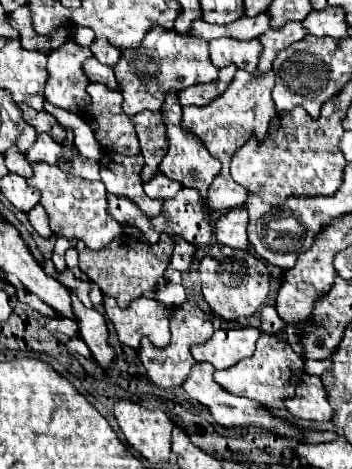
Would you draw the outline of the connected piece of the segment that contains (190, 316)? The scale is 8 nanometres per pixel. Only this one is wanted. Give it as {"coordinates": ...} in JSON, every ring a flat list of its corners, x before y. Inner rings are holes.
{"coordinates":[[185,302,183,306,179,306,171,318,171,342,165,348,157,348,151,344,151,340,143,340,141,348,139,348,139,358,147,370,147,376,161,388,175,388,181,386,191,368,195,366,195,358,191,356,191,346,193,344,203,344,213,336,213,320,197,306,197,304,189,304]]}

